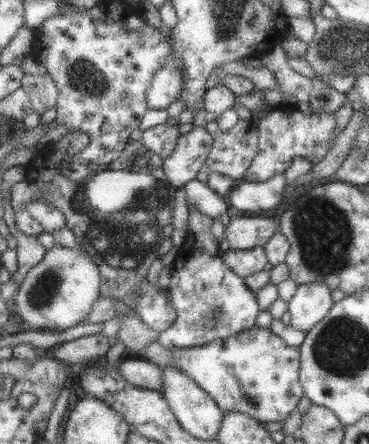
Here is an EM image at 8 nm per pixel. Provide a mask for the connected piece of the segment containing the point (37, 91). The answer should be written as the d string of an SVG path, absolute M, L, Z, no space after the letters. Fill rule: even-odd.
M26 73L23 87L30 95L34 109L39 114L57 107L60 91L58 91L56 80L49 73L42 76Z

